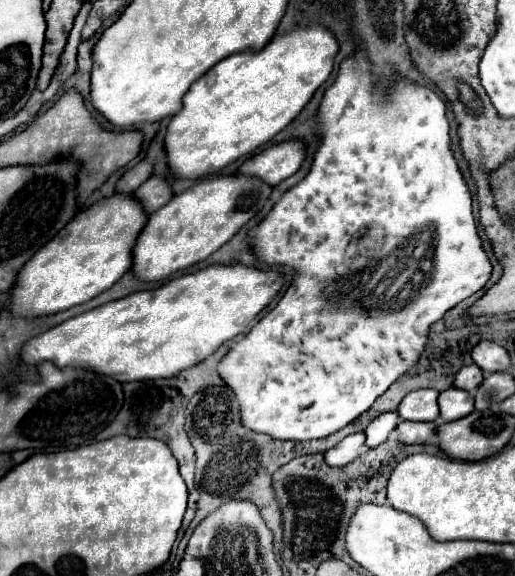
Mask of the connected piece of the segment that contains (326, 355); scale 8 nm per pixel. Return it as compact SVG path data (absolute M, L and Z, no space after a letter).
M360 49L356 55L348 57L340 65L338 79L332 87L326 89L316 121L318 121L318 131L322 135L322 143L314 155L310 173L302 183L286 191L282 199L274 205L272 213L252 231L254 253L268 265L274 263L292 265L296 269L296 277L292 285L286 289L284 297L278 301L278 305L266 317L262 317L252 327L248 337L238 341L218 363L220 377L234 389L238 403L242 403L242 423L256 433L266 433L274 439L292 439L292 441L326 437L346 427L364 411L368 411L370 405L376 401L376 397L380 397L402 373L406 373L418 361L428 339L428 327L434 321L442 319L448 309L452 309L478 289L482 289L492 273L492 265L476 233L470 189L462 179L462 173L450 151L450 137L448 137L450 127L446 119L446 105L434 91L406 81L398 81L396 85L382 89L378 77L370 73L370 61L366 59L366 53Z

